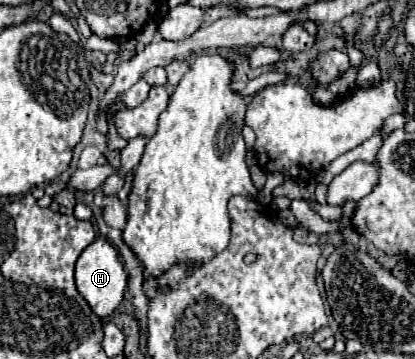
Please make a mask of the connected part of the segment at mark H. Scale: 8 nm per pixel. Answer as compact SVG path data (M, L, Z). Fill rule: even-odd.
M97 239L79 255L75 263L75 285L81 297L89 303L89 307L93 309L97 317L105 319L119 307L119 303L123 301L125 287L127 287L127 273L117 257L117 251L113 249L109 241Z

